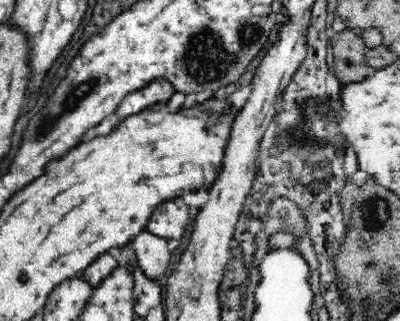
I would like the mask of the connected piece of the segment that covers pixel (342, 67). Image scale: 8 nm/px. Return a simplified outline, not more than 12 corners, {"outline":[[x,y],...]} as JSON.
{"outline":[[348,28],[332,40],[342,86],[367,77],[360,32]]}

